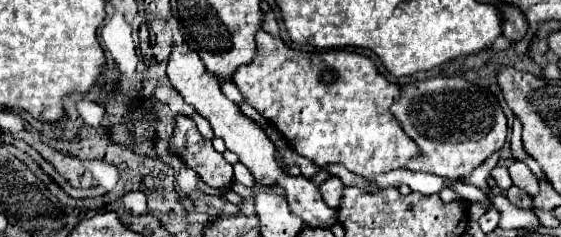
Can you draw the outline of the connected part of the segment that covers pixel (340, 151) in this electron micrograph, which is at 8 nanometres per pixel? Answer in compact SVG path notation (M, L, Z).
M258 33L258 55L254 63L238 67L234 83L262 117L266 117L286 137L288 145L302 157L314 161L318 167L326 163L342 163L348 171L374 179L382 173L402 169L406 163L420 155L418 145L404 133L400 121L390 113L390 105L400 99L400 87L390 83L370 57L348 51L318 51L306 53L286 47L282 39L274 39L268 33Z

